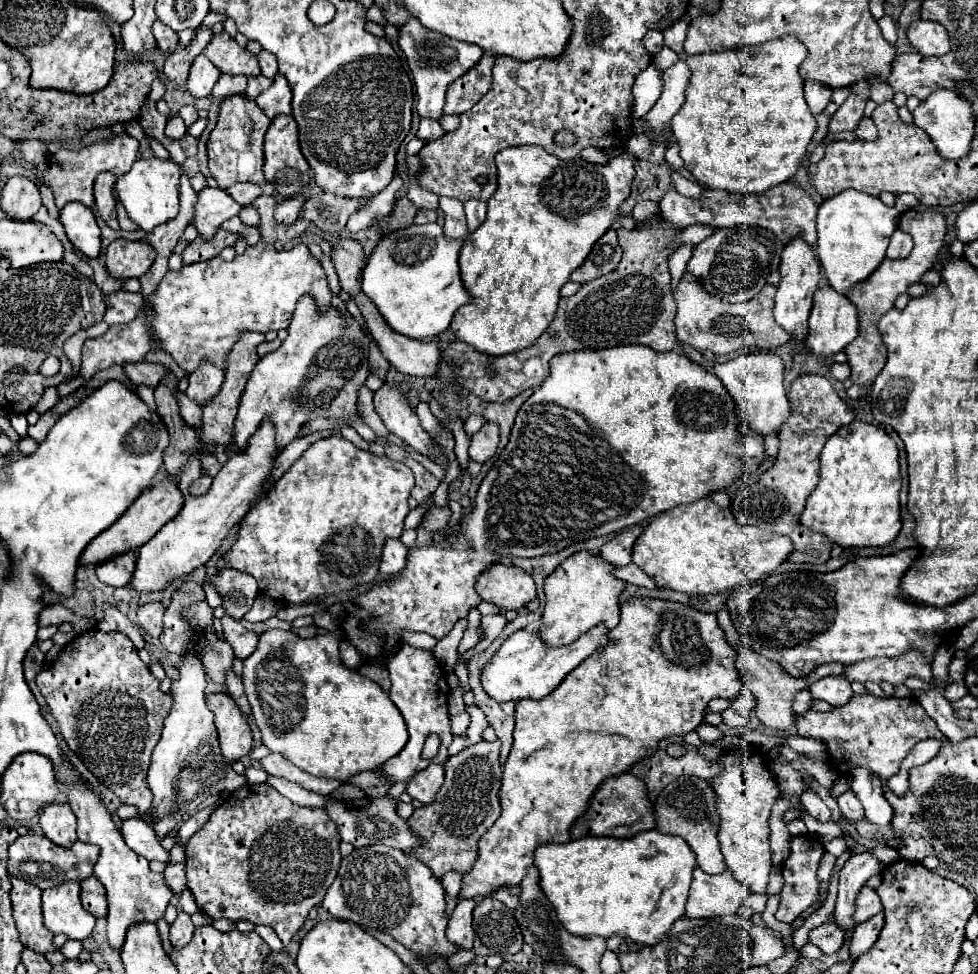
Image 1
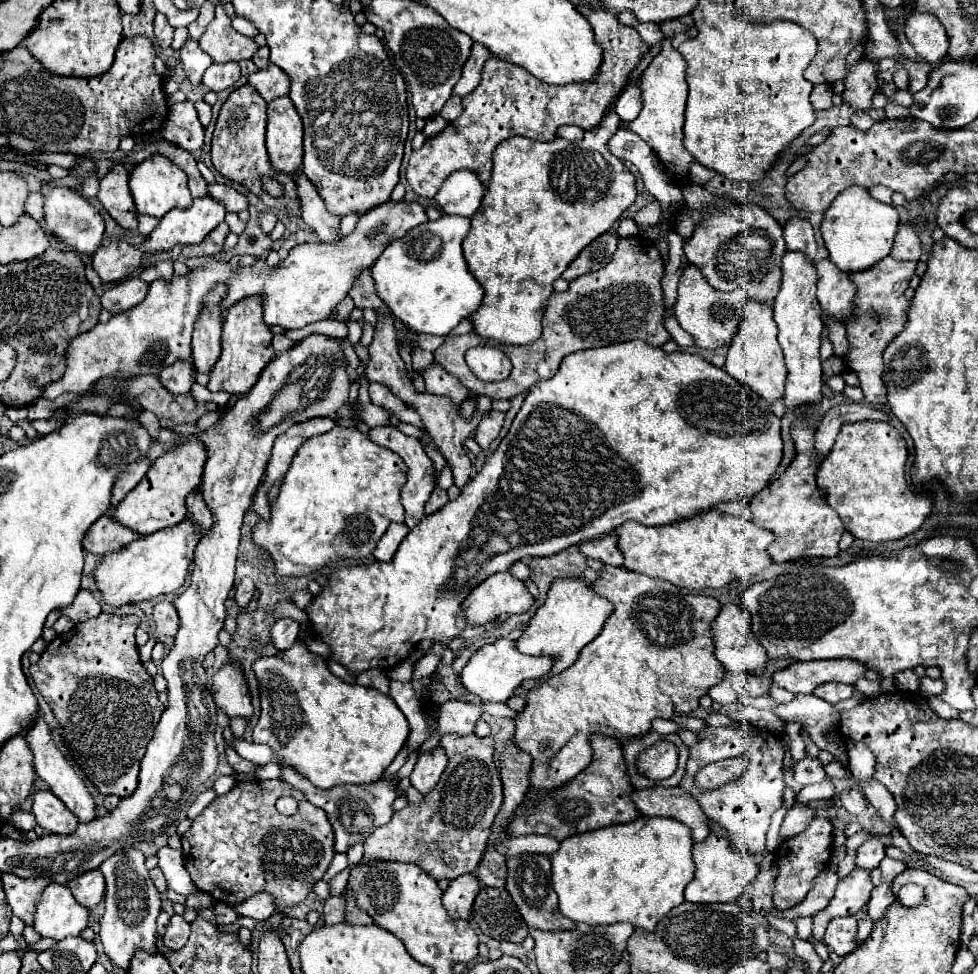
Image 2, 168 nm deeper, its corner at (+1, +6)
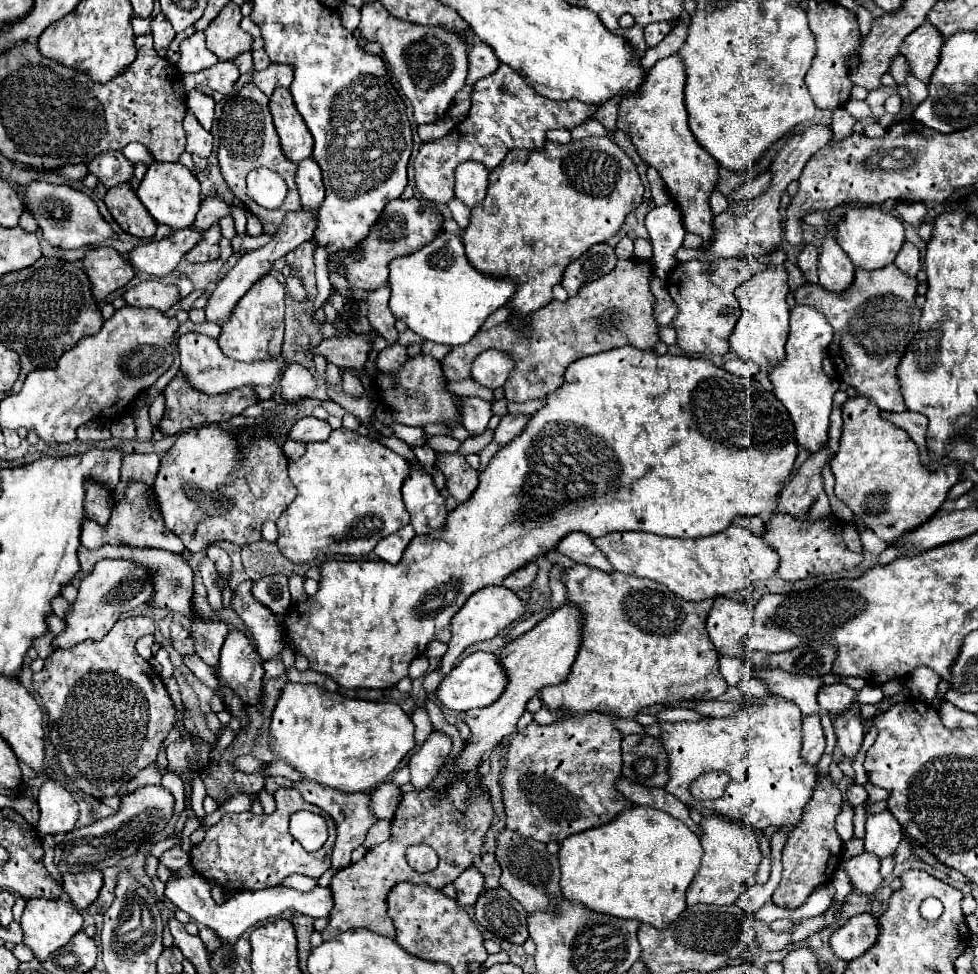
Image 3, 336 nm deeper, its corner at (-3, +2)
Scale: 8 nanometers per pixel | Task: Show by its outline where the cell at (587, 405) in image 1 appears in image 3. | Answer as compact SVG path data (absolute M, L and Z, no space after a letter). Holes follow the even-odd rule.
M631 346L613 348L607 352L595 354L595 356L585 356L573 362L573 366L569 366L569 370L565 372L563 386L547 396L547 406L533 414L527 430L493 456L487 470L479 474L479 486L475 494L465 504L459 504L453 512L449 512L445 530L433 532L429 538L415 536L411 544L407 546L407 550L403 552L403 558L395 566L385 560L363 560L363 562L327 560L323 562L317 594L313 598L307 598L305 602L293 602L283 616L285 640L287 644L293 642L291 644L293 650L297 654L303 654L309 660L311 670L327 674L341 688L375 688L375 690L391 688L401 678L407 676L407 666L411 664L413 658L425 652L429 642L433 640L449 642L451 638L449 622L453 614L465 604L465 598L469 598L469 594L489 584L501 584L503 578L507 578L511 572L515 572L517 568L533 560L535 556L543 556L545 552L553 550L553 546L557 546L557 542L565 534L581 530L597 538L597 536L605 536L607 532L617 532L617 530L641 530L641 532L653 532L653 534L675 536L675 538L713 536L725 530L733 522L735 516L771 514L777 508L777 498L779 498L779 492L783 490L783 482L793 472L797 452L799 450L797 450L797 440L795 440L795 428L793 428L789 412L769 390L765 390L759 384L757 378L733 376L727 370L715 366L713 362L705 358L689 358L689 356L673 356L673 354L657 356L655 352L643 352Z

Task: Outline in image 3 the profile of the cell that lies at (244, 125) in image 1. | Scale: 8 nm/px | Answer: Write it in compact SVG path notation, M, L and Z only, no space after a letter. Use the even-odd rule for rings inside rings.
M253 82L245 84L223 106L223 112L221 112L221 118L219 118L219 152L217 152L217 158L219 158L219 166L221 166L221 174L223 174L225 182L229 184L233 194L245 204L245 208L261 220L265 234L273 234L273 228L281 226L281 222L285 218L285 212L301 208L301 200L299 200L299 192L297 192L297 184L295 184L297 164L293 164L291 160L285 158L285 154L281 150L281 144L279 144L279 136L275 132L275 126L273 126L273 120L271 120L269 98ZM259 166L277 172L285 180L289 190L287 190L287 198L283 200L281 208L275 208L275 210L261 208L245 194L245 176L253 168L259 168Z

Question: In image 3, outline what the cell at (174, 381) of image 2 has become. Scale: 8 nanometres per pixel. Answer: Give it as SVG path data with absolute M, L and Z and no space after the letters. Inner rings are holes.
M189 332L189 334L183 334L179 338L179 352L181 352L181 372L197 390L201 390L205 394L223 394L223 392L229 392L233 388L245 386L245 384L271 386L285 368L283 356L269 358L269 360L257 360L251 364L231 360L221 352L217 340L203 336L203 334L197 334L197 332Z

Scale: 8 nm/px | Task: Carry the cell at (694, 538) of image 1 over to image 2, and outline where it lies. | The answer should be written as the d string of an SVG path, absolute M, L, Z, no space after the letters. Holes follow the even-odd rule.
M717 508L665 526L625 522L615 532L619 536L619 550L625 556L623 566L627 570L661 578L689 590L721 588L735 578L753 576L773 564L767 548L775 540L775 534L739 516L723 514Z

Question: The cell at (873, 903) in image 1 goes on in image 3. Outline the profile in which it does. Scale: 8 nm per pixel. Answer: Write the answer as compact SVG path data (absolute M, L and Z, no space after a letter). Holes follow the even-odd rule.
M867 850L843 864L855 890L859 890L861 894L873 894L883 880L879 874L879 858Z

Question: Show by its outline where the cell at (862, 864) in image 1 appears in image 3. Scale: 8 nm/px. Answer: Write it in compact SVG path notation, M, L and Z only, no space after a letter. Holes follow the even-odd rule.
M889 810L873 814L865 824L865 850L883 858L895 852L901 836L903 828Z

